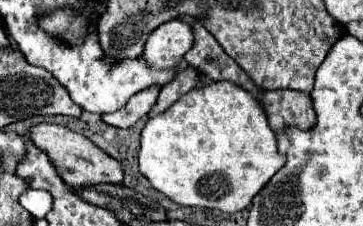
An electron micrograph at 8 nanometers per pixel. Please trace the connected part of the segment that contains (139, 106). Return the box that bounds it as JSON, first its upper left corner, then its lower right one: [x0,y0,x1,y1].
[102,88,160,128]

